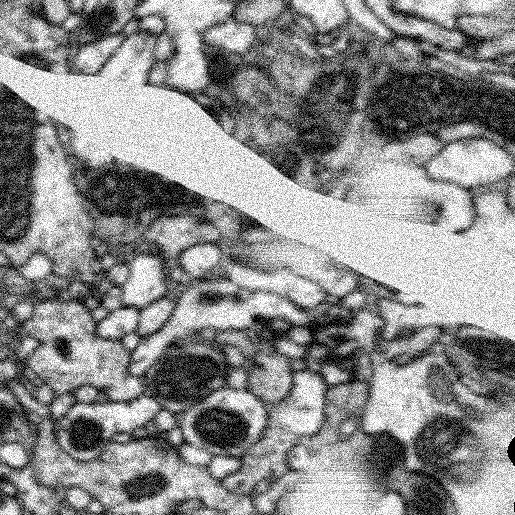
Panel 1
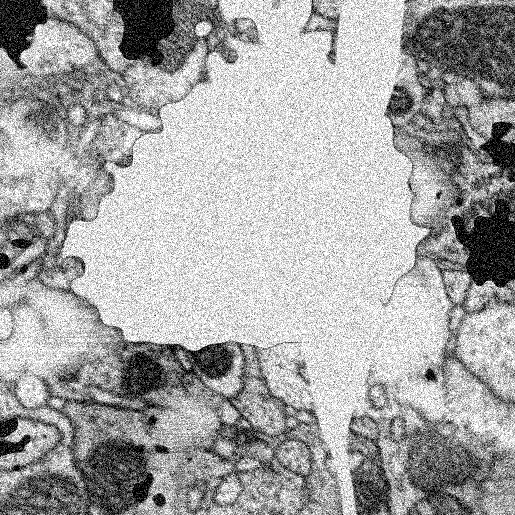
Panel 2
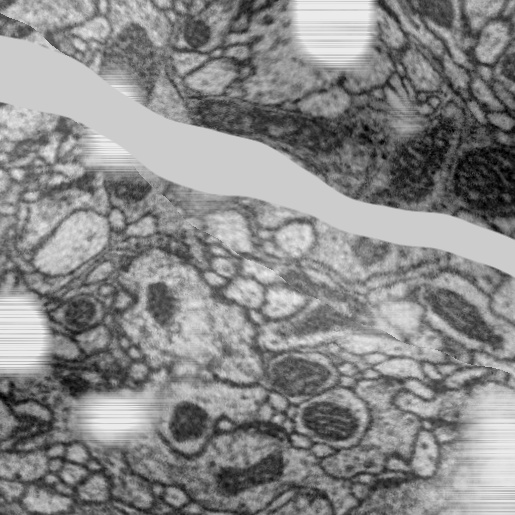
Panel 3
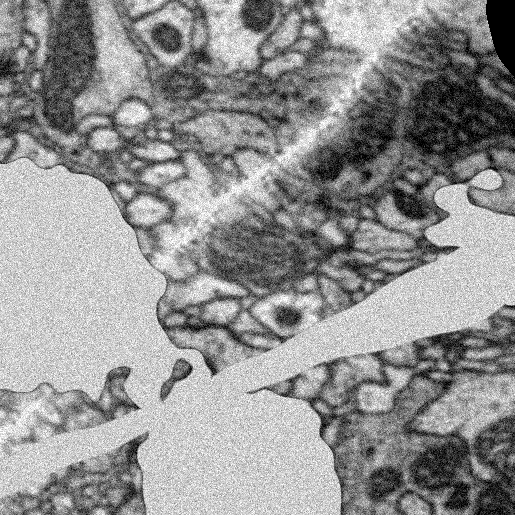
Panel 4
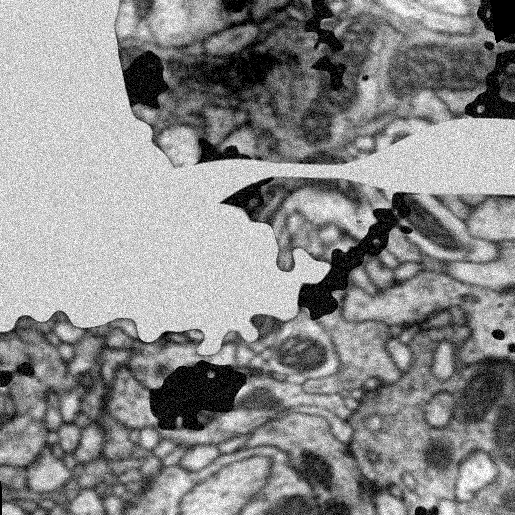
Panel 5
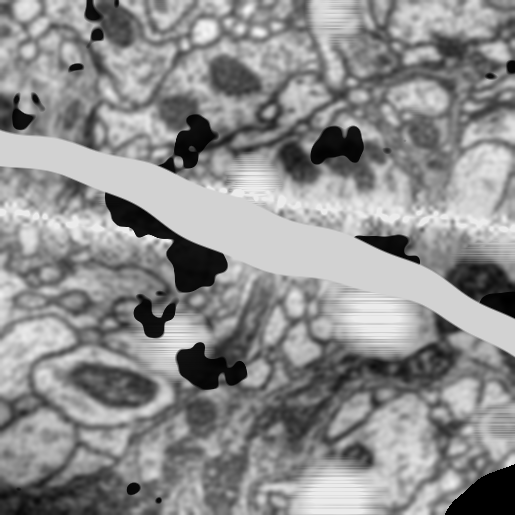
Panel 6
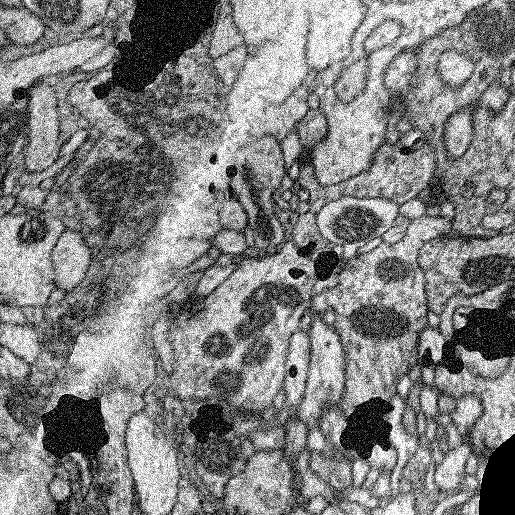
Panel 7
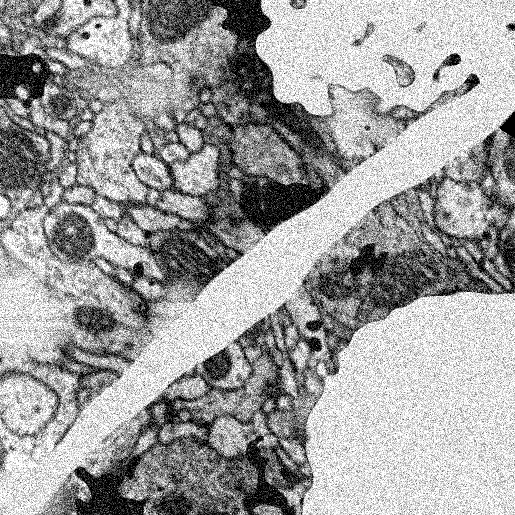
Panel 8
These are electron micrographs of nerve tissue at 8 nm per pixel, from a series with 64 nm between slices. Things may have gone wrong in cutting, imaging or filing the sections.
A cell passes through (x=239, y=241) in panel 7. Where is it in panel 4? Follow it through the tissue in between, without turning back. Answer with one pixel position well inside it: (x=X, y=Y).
(x=144, y=211)

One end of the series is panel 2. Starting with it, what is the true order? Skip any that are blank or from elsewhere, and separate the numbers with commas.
2, 7, 6, 5, 3, 1, 8, 4

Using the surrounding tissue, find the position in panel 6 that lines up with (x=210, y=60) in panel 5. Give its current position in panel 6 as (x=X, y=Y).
(x=353, y=397)

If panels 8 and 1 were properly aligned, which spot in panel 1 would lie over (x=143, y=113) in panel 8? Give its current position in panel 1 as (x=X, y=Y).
(x=62, y=299)

